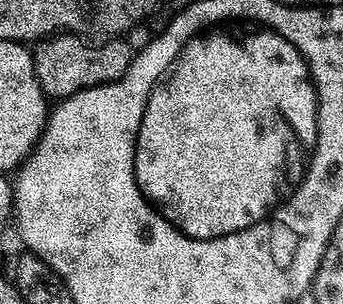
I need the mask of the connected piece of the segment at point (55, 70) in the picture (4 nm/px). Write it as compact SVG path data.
M64 33L59 37L45 37L31 48L34 73L49 100L68 99L82 89L112 83L115 79L122 78L126 69L132 66L134 53L123 38L105 38L101 47L88 47L85 51L80 51L76 42L78 39L75 34Z

